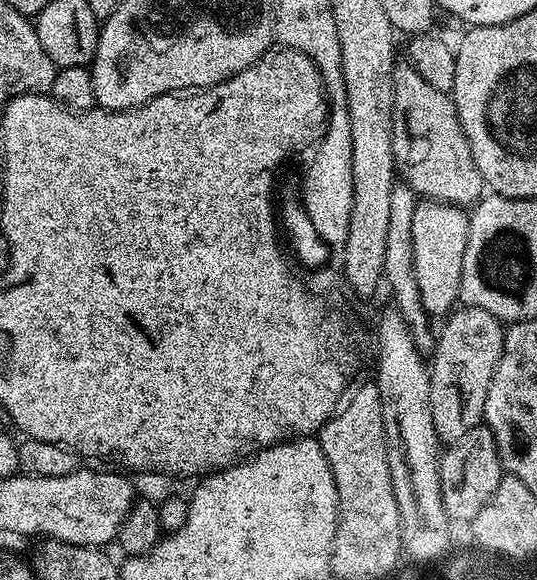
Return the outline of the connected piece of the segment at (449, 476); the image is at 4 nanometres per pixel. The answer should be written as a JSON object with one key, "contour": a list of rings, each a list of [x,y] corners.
{"contour":[[[486,424],[474,426],[461,440],[450,443],[439,455],[441,500],[448,519],[455,524],[473,521],[477,512],[489,504],[493,492],[497,492],[497,484],[501,484],[504,473],[493,434]]]}

